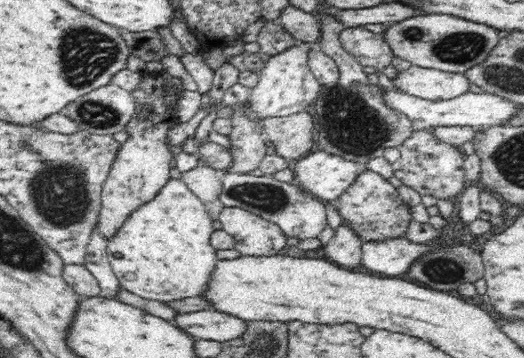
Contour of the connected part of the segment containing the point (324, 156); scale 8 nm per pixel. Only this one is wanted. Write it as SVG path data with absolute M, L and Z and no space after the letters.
M320 149L297 160L296 184L304 191L326 202L335 202L357 179L362 167Z

